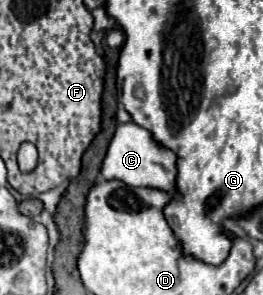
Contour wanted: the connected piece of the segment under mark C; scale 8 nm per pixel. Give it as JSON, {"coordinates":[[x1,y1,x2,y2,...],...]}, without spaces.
{"coordinates":[[134,122,118,124,106,158,102,162,100,174,106,180,120,180,128,186,148,186,148,188,158,188,166,192,174,192,174,180,176,180,176,156,170,150,164,150,160,144,152,142,152,136,148,130]]}

